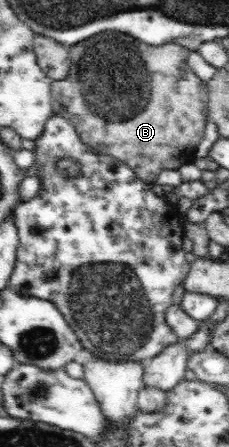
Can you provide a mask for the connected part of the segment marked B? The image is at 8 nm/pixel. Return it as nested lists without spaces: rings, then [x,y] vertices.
[[[104,32],[100,36],[96,34],[94,38],[84,40],[84,44],[76,44],[76,48],[74,46],[69,47],[71,60],[69,75],[64,80],[52,81],[51,95],[53,111],[55,114],[63,116],[72,124],[77,130],[77,136],[81,139],[81,142],[87,144],[93,152],[97,152],[100,155],[108,155],[127,164],[140,180],[152,184],[162,170],[178,169],[183,164],[192,163],[196,158],[197,146],[200,144],[202,136],[204,136],[204,124],[206,124],[206,116],[208,115],[207,83],[202,82],[190,67],[188,67],[187,58],[192,47],[187,44],[186,46],[188,48],[182,48],[182,46],[184,46],[184,42],[152,47],[148,44],[140,44],[140,40],[132,40],[132,36],[126,36],[126,34],[120,34],[120,32]]]

